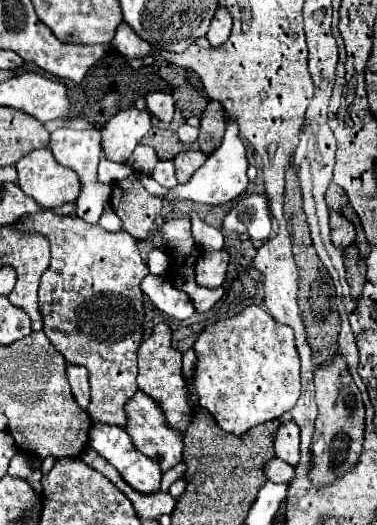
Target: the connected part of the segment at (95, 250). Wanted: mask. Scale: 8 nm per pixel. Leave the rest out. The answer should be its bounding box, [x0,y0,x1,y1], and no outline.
[17,210,149,426]

